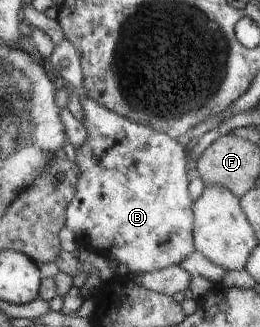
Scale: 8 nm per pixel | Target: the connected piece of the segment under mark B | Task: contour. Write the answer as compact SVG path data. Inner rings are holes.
M63 38L59 45L53 47L49 63L56 67L61 79L69 83L70 89L78 96L83 111L81 125L87 131L86 139L74 149L74 163L79 169L79 175L75 193L64 211L65 227L75 233L77 239L83 237L83 231L89 233L93 227L97 227L97 235L109 235L109 239L105 239L105 245L109 247L107 257L123 264L127 269L127 275L141 275L167 266L177 266L179 261L183 261L195 250L192 240L193 201L187 192L188 182L185 175L187 146L181 145L176 138L155 131L151 126L137 124L109 111L95 99L89 99L83 89L78 53L67 39Z

